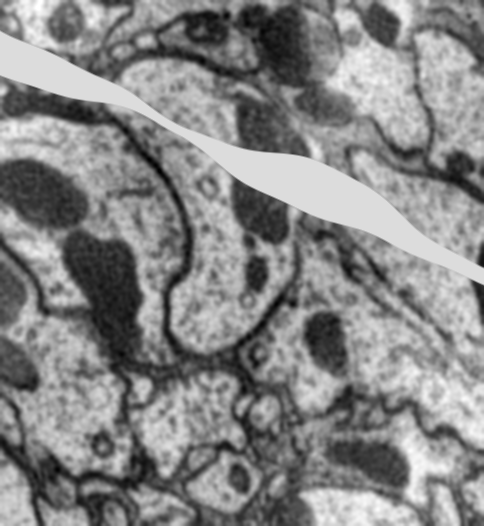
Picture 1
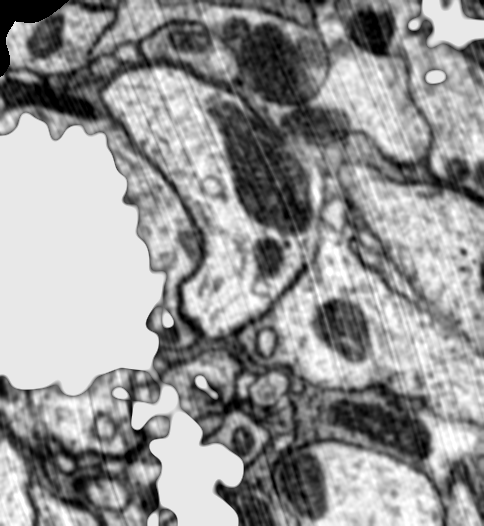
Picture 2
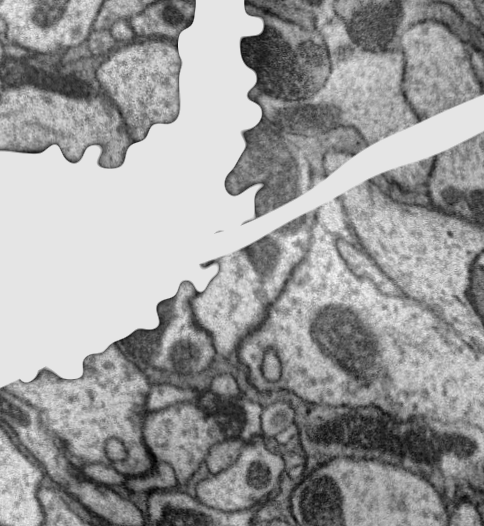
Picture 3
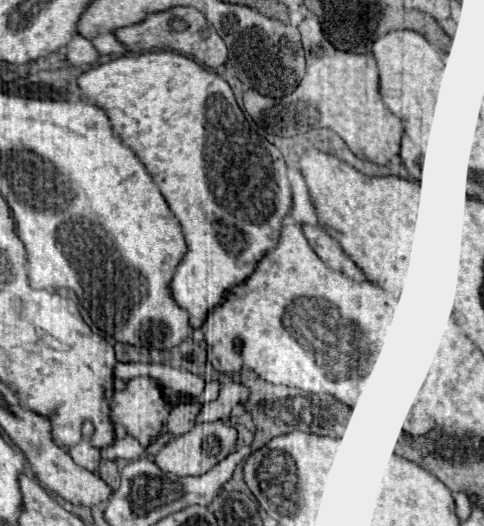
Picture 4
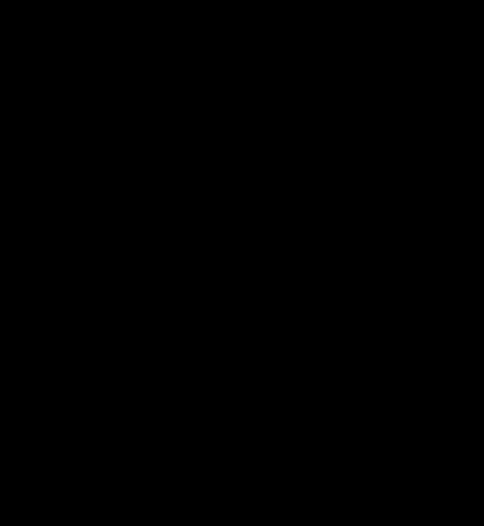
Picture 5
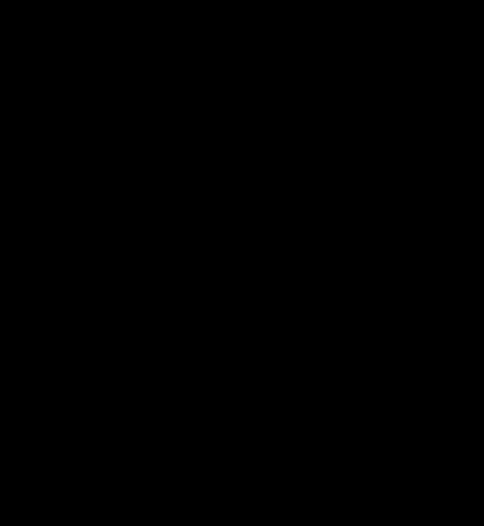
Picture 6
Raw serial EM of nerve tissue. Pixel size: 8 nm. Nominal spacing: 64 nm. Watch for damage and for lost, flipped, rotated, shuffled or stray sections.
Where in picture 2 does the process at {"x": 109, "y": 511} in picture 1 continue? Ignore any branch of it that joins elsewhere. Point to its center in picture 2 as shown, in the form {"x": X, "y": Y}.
{"x": 105, "y": 493}

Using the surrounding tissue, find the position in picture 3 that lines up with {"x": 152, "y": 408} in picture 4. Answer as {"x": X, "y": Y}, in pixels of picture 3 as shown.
{"x": 187, "y": 437}

